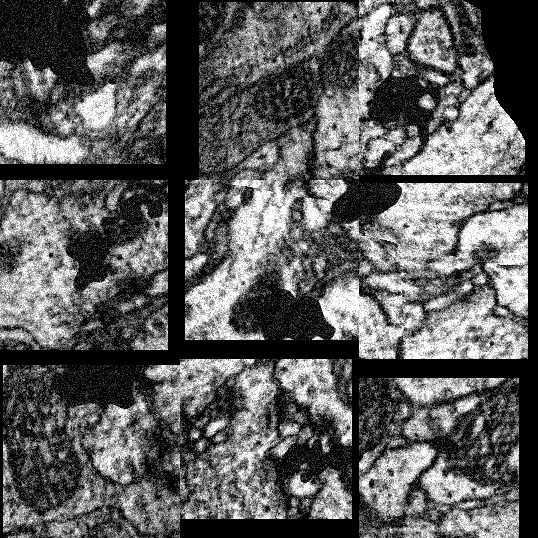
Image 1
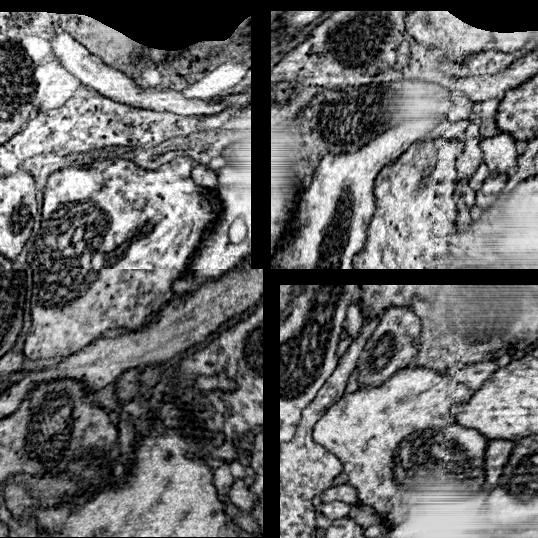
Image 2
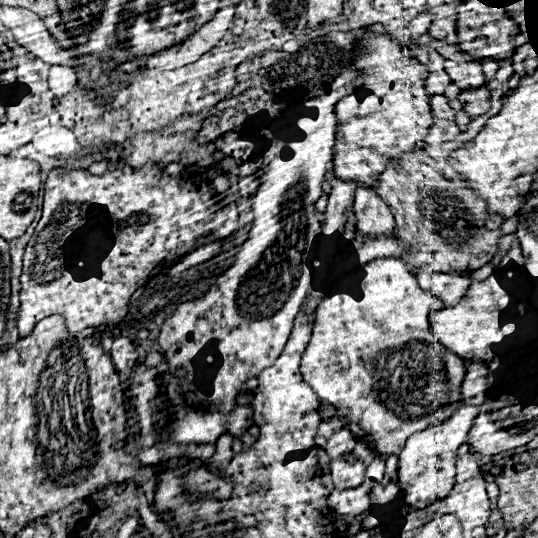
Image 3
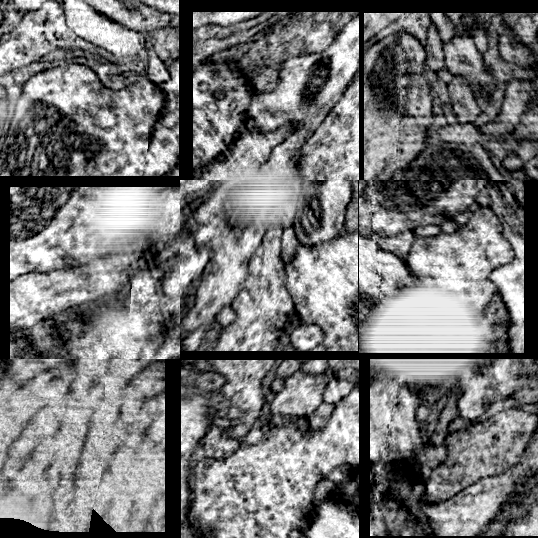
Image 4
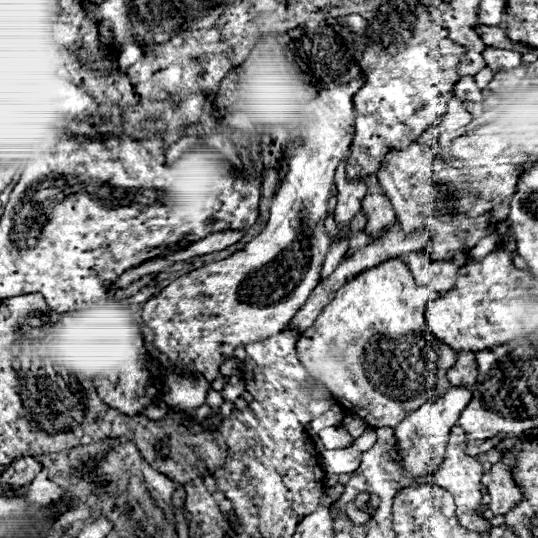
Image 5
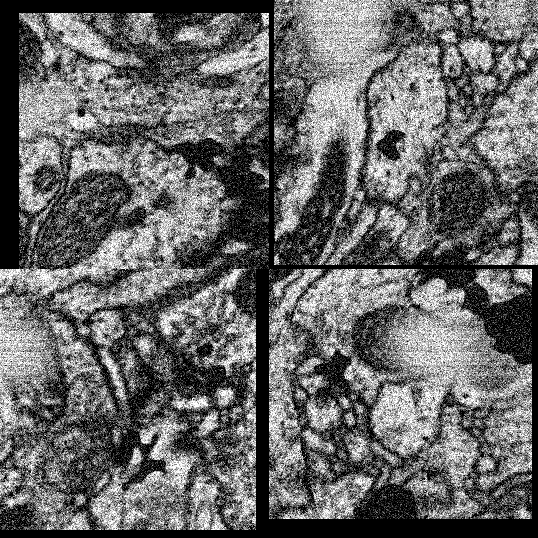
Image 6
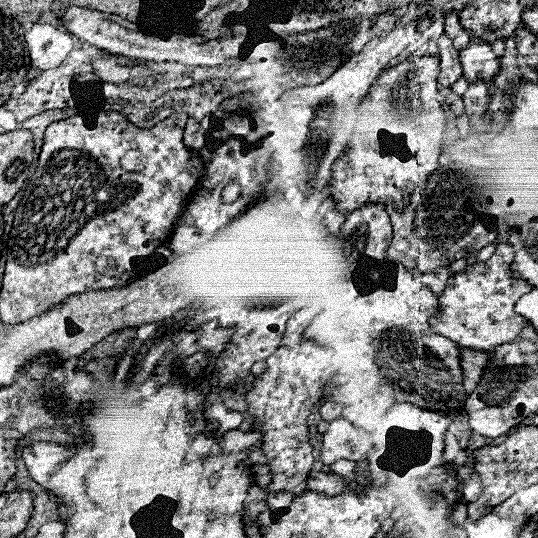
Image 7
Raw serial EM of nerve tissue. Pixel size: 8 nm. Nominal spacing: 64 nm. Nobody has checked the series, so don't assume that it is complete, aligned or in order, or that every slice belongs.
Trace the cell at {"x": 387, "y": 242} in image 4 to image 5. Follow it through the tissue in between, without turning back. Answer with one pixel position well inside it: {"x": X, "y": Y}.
{"x": 442, "y": 276}

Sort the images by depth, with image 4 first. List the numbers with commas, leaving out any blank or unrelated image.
4, 7, 2, 6, 3, 5, 1

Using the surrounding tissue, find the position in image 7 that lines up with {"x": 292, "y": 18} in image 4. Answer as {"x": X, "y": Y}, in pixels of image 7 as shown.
{"x": 292, "y": 51}

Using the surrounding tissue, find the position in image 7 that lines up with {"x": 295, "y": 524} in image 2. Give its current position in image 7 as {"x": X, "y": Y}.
{"x": 282, "y": 435}

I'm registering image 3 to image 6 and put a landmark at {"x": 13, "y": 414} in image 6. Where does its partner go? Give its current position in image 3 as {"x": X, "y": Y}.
{"x": 42, "y": 478}

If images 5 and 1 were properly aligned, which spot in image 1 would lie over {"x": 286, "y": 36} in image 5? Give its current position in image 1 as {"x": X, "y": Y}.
{"x": 260, "y": 78}

